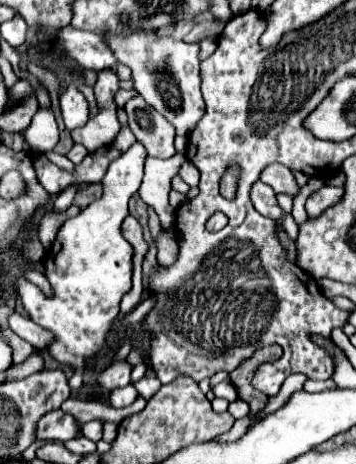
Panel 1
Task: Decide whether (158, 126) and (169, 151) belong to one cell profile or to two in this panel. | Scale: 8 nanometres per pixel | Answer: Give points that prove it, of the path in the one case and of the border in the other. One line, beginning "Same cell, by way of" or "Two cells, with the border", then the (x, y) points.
Same cell, by way of (167, 141)

